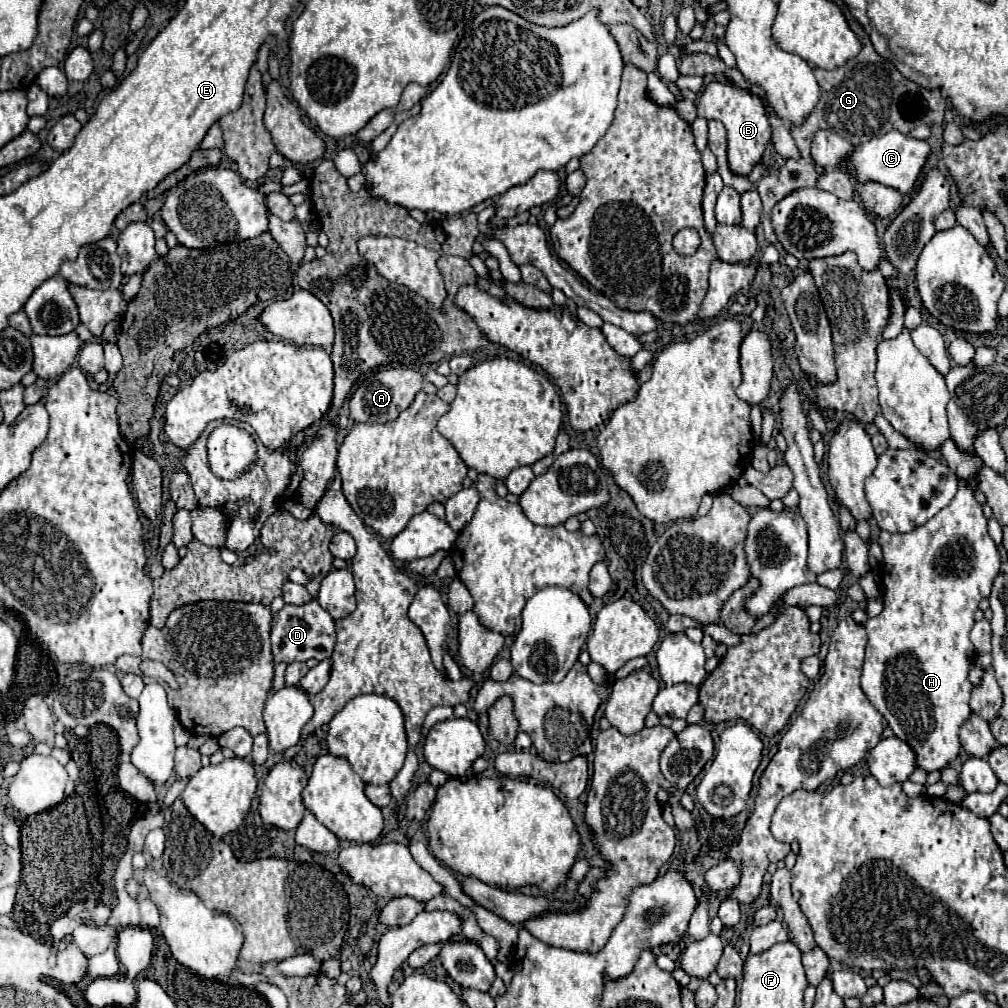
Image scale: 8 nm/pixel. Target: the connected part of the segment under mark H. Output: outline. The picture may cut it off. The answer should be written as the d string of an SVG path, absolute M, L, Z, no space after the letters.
M959 479L955 499L927 521L927 525L905 535L881 531L877 543L885 557L885 577L881 587L883 611L865 623L869 643L861 671L861 689L887 719L895 737L915 751L917 767L927 773L941 771L959 755L959 727L971 715L969 695L973 685L969 681L969 669L973 663L971 659L975 659L975 647L969 639L969 631L975 623L973 615L979 609L979 601L991 593L1001 557L997 545L987 533L987 519L973 497L971 481L963 479Z

